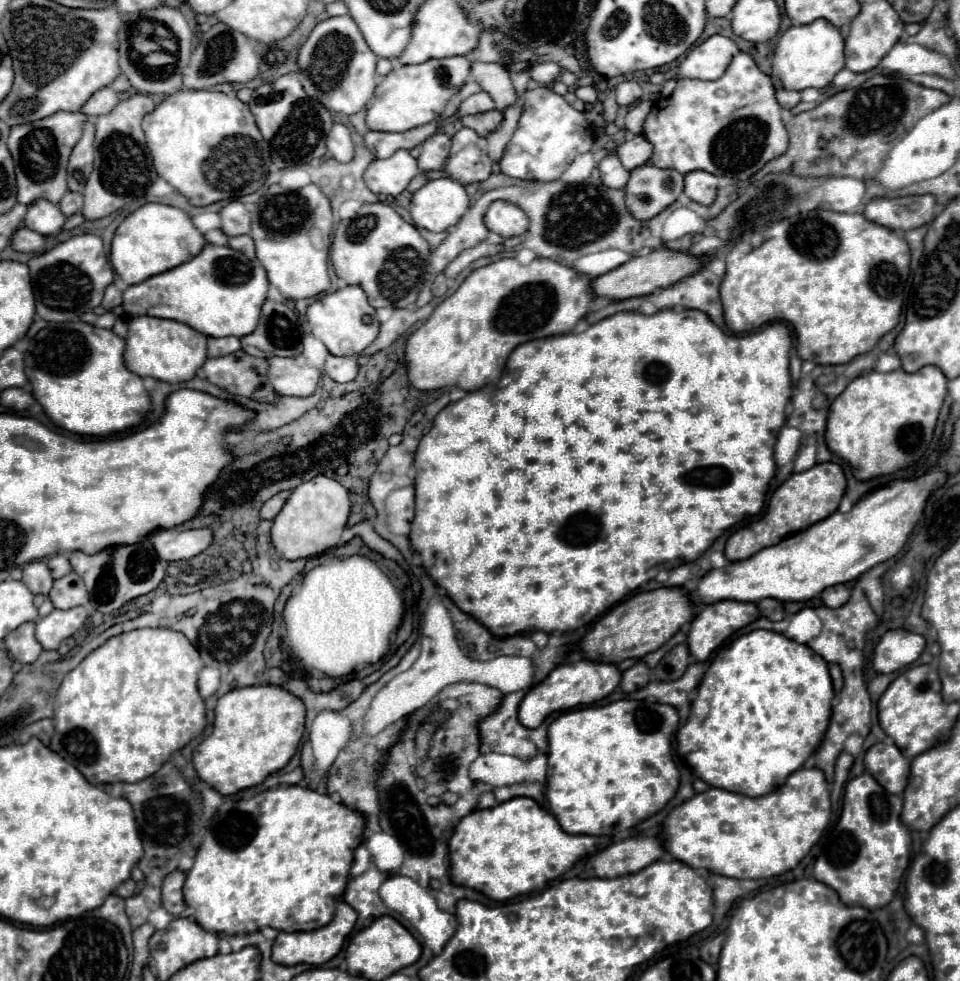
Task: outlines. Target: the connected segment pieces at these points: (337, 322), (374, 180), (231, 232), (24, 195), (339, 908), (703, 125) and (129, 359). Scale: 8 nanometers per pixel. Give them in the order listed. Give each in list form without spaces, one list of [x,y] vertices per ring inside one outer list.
[[[356,285],[338,289],[334,293],[326,293],[318,301],[314,301],[306,311],[306,319],[310,323],[312,335],[318,337],[332,355],[340,357],[360,355],[378,337],[380,331],[376,309],[368,303],[366,293]]]
[[[400,149],[388,159],[376,159],[364,173],[364,181],[376,195],[400,195],[418,175],[416,159]]]
[[[230,201],[220,211],[220,219],[222,219],[222,231],[228,237],[244,235],[250,231],[250,211],[240,201]]]
[[[58,111],[40,121],[14,125],[8,137],[8,149],[16,163],[16,183],[18,183],[18,201],[28,205],[36,199],[46,199],[50,203],[60,203],[66,187],[66,167],[68,157],[82,137],[84,123],[88,117],[84,113]]]
[[[340,901],[336,905],[336,915],[328,925],[324,925],[316,931],[300,931],[300,933],[280,931],[278,937],[274,939],[274,945],[272,945],[272,961],[280,963],[280,965],[298,965],[298,963],[324,965],[342,949],[342,945],[344,945],[346,937],[350,935],[354,923],[356,923],[356,911],[348,903]]]
[[[740,51],[720,79],[678,79],[674,93],[652,105],[644,127],[644,137],[654,145],[650,163],[680,173],[702,169],[746,181],[788,149],[780,111],[770,77],[758,69],[748,53]]]
[[[132,317],[128,325],[124,361],[130,371],[140,377],[154,377],[166,383],[182,383],[196,375],[206,361],[206,335],[194,331],[186,323],[158,317]]]

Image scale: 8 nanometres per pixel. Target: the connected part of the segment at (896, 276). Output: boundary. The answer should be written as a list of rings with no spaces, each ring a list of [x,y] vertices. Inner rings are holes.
[[[816,209],[816,211],[804,213],[804,215],[784,217],[784,219],[778,219],[774,223],[770,223],[770,227],[756,229],[756,231],[744,235],[734,245],[734,249],[726,255],[726,275],[720,283],[720,299],[722,299],[722,305],[724,305],[724,319],[726,319],[726,325],[730,327],[730,331],[734,331],[734,333],[754,331],[754,329],[758,329],[758,327],[762,327],[764,323],[770,323],[770,321],[788,321],[796,329],[798,355],[804,361],[814,361],[818,365],[848,363],[856,355],[872,351],[876,347],[876,343],[880,341],[880,337],[890,333],[898,325],[900,309],[902,309],[902,287],[906,285],[906,279],[908,279],[908,267],[910,267],[910,249],[908,249],[906,239],[894,229],[888,229],[884,225],[868,221],[864,215]]]

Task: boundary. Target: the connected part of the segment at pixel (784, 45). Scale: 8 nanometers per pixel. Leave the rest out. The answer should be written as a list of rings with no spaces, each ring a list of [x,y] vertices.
[[[816,19],[814,23],[790,27],[788,31],[784,31],[776,45],[772,61],[772,73],[782,81],[784,87],[794,91],[802,91],[806,87],[826,87],[842,67],[844,37],[842,31],[826,19]]]

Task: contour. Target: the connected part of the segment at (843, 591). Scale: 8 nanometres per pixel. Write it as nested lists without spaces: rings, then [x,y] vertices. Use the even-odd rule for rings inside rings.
[[[836,585],[822,591],[822,601],[826,607],[842,607],[848,599],[850,599],[850,591],[846,589],[846,585]]]

